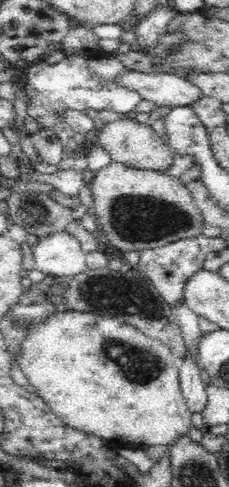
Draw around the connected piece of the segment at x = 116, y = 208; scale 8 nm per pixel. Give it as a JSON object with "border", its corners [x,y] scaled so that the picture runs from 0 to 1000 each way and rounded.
{"border":[[[507,333],[472,337],[472,341],[445,345],[445,349],[419,351],[415,357],[419,361],[402,370],[380,400],[410,407],[410,444],[419,444],[428,450],[428,460],[437,468],[445,468],[445,478],[454,480],[459,493],[472,493],[476,501],[502,507],[507,520],[511,509],[524,509],[524,513],[620,517],[638,513],[638,509],[699,509],[707,505],[725,505],[725,501],[760,497],[764,493],[873,483],[878,460],[882,456],[891,458],[882,437],[856,423],[830,390],[821,390],[821,386],[812,386],[812,382],[786,374],[777,363],[734,361],[725,355],[681,353],[677,349],[607,349],[603,345],[572,345],[568,341]]]}

